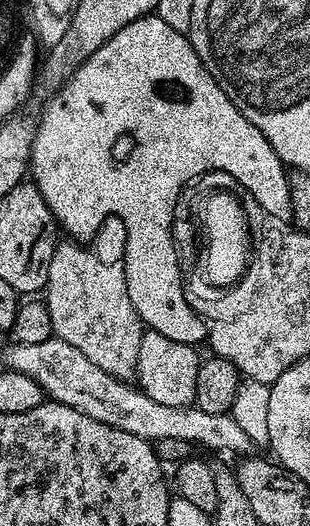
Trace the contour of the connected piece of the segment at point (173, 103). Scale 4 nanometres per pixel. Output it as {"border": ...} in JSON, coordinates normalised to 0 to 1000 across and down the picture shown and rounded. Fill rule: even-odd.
{"border":[[[471,30],[410,46],[410,53],[384,53],[332,91],[319,91],[297,106],[274,116],[229,146],[200,160],[194,171],[168,181],[158,203],[135,217],[126,217],[116,260],[106,264],[100,283],[100,344],[139,373],[139,380],[155,388],[158,401],[171,405],[171,416],[184,422],[200,439],[210,437],[226,454],[255,462],[290,462],[319,441],[323,430],[348,413],[381,413],[406,428],[413,445],[413,468],[403,479],[403,521],[410,536],[410,555],[423,563],[423,578],[435,578],[435,593],[455,605],[458,614],[477,625],[513,631],[513,639],[539,639],[539,646],[577,646],[577,654],[635,662],[665,648],[668,614],[648,599],[616,586],[597,568],[597,540],[590,534],[590,515],[571,479],[571,464],[558,456],[558,386],[584,373],[584,359],[619,346],[629,335],[677,329],[690,323],[716,323],[732,335],[771,342],[823,380],[852,390],[855,401],[874,411],[919,418],[935,413],[932,395],[932,335],[926,317],[906,306],[906,298],[861,274],[861,259],[745,198],[732,175],[706,167],[694,144],[668,137],[655,114],[629,99],[629,91],[613,84],[606,70],[577,61],[565,61],[542,46],[526,46],[503,30]]]}

